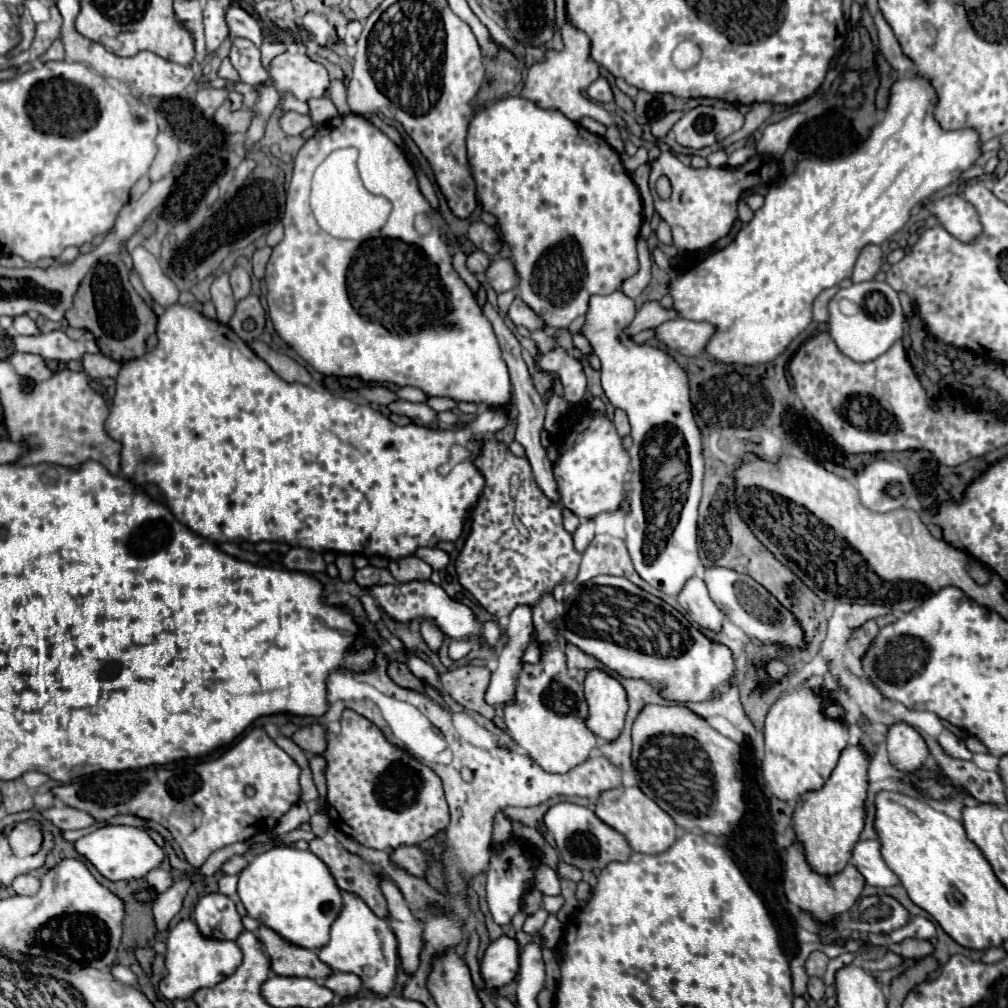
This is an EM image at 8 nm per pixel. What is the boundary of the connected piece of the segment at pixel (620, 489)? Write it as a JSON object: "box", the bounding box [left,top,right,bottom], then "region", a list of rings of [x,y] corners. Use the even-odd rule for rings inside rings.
{"box":[554,412,630,518],"region":[[[572,412],[570,422],[564,424],[564,438],[558,446],[558,458],[554,462],[554,480],[558,484],[560,504],[578,518],[596,518],[600,512],[614,512],[626,506],[624,474],[630,468],[630,454],[622,446],[612,420],[602,412]]]}

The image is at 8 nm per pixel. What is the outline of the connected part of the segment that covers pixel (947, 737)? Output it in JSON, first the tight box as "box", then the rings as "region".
{"box":[938,730,972,760],"region":[[[944,730],[940,736],[938,736],[938,742],[940,746],[954,758],[962,758],[962,760],[972,760],[972,752],[966,748],[964,740],[960,740],[958,736],[954,736],[950,730]]]}

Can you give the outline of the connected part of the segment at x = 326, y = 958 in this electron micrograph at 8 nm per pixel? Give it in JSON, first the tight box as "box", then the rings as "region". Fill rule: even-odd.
{"box":[318,892,398,996],"region":[[[342,892],[344,908],[330,930],[330,942],[318,950],[318,958],[332,970],[344,970],[358,974],[362,984],[376,996],[388,996],[396,984],[398,972],[398,942],[390,930],[390,924],[378,916],[356,896]]]}

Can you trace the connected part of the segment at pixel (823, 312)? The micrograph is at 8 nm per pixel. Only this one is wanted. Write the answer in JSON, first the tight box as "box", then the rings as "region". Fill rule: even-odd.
{"box":[814,286,840,322],"region":[[[838,286],[828,288],[828,290],[824,290],[824,292],[816,298],[816,302],[814,302],[814,320],[816,320],[816,322],[828,322],[828,302],[832,300],[832,296],[834,296],[838,290],[840,290]]]}

